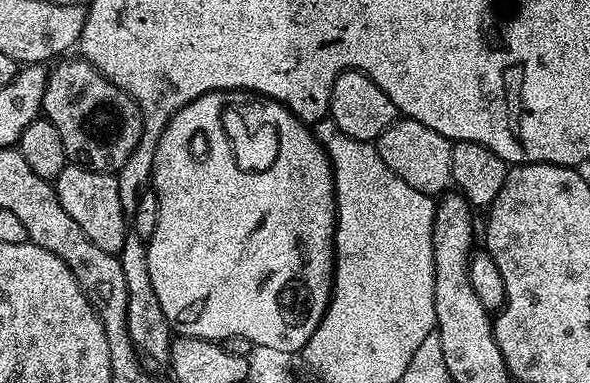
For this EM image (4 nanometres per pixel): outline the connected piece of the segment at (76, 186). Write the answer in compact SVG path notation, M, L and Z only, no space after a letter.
M67 163L63 171L59 171L55 188L59 203L63 203L63 211L67 211L67 215L71 215L75 223L79 223L83 235L87 235L87 239L91 239L95 247L114 255L120 254L127 236L127 214L123 211L123 203L119 203L119 183L116 176Z

